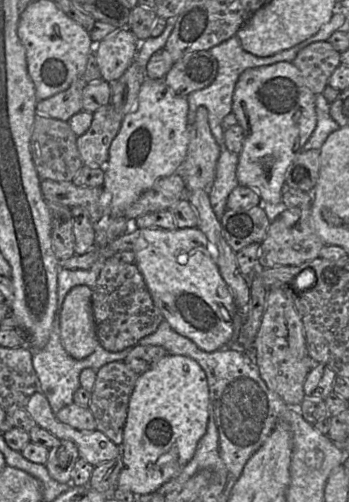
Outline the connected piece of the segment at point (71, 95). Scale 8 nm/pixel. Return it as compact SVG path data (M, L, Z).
M77 78L66 90L38 100L36 112L43 116L68 121L74 114L83 110L82 91L86 83L83 78Z

